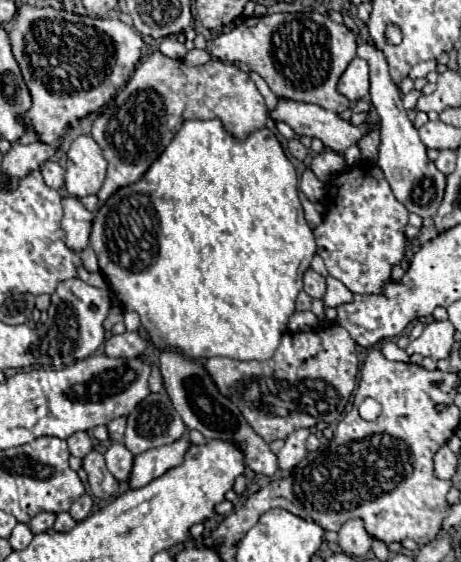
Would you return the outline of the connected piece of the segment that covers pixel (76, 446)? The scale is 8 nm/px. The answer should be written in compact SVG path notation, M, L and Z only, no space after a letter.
M82 431L82 433L74 433L74 435L68 437L66 441L68 441L68 449L70 449L70 453L72 453L74 457L78 457L78 459L84 459L86 453L90 453L90 451L94 449L94 445L92 445L92 437L90 437L86 431Z

